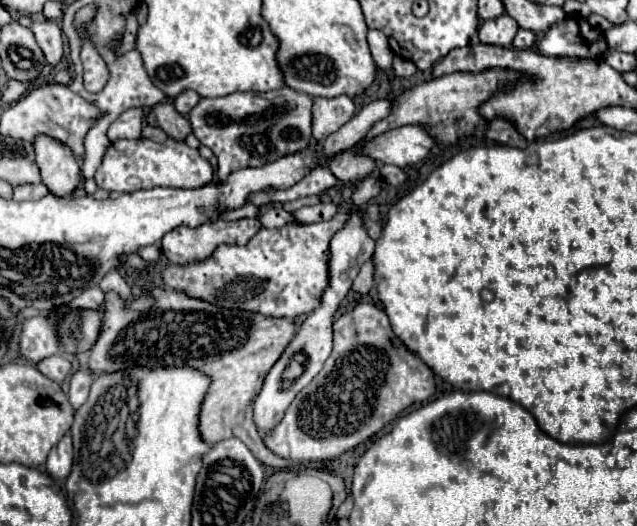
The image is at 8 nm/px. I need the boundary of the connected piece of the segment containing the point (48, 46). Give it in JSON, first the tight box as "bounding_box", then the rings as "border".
{"bounding_box":[32,20,64,66],"border":[[[42,20],[42,22],[32,24],[32,32],[34,32],[48,64],[56,66],[64,56],[64,36],[62,36],[60,26],[52,20]]]}

